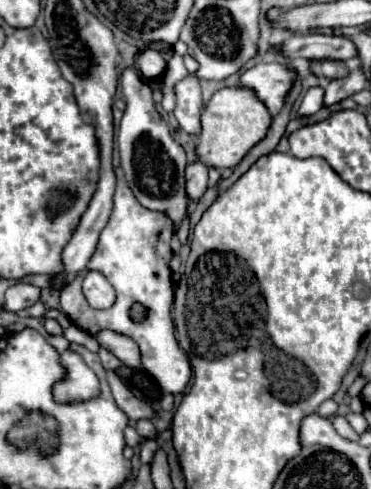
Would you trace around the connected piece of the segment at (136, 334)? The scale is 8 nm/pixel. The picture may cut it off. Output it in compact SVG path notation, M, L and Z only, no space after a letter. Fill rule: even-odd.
M117 169L117 177L119 177L119 183L117 183L117 191L115 193L115 199L113 199L113 211L111 211L111 217L105 225L105 229L101 231L101 239L99 239L99 245L97 245L97 251L95 255L91 257L89 265L87 265L87 271L101 271L107 281L113 285L117 297L115 297L115 303L113 307L109 309L93 309L89 303L85 303L85 297L83 297L83 291L81 291L81 281L83 281L83 275L79 275L79 279L75 279L75 283L69 283L63 291L61 291L61 311L69 317L69 321L73 325L77 325L79 329L83 331L97 331L97 329L113 329L117 333L123 333L131 339L137 341L139 345L139 351L141 351L141 365L142 369L146 371L162 389L163 394L177 395L177 393L183 393L189 379L191 379L191 365L189 365L189 359L187 359L187 353L181 351L181 347L177 345L177 339L175 339L175 327L173 327L173 321L171 321L171 305L173 305L175 291L173 287L173 281L171 278L171 231L173 231L173 223L167 215L159 213L159 211L151 211L151 209L143 209L139 201L135 201L131 197L131 193L123 193L123 189L127 189L125 181L123 181L123 173L121 169ZM133 303L141 303L145 307L145 319L141 323L133 321L129 311L133 307Z

